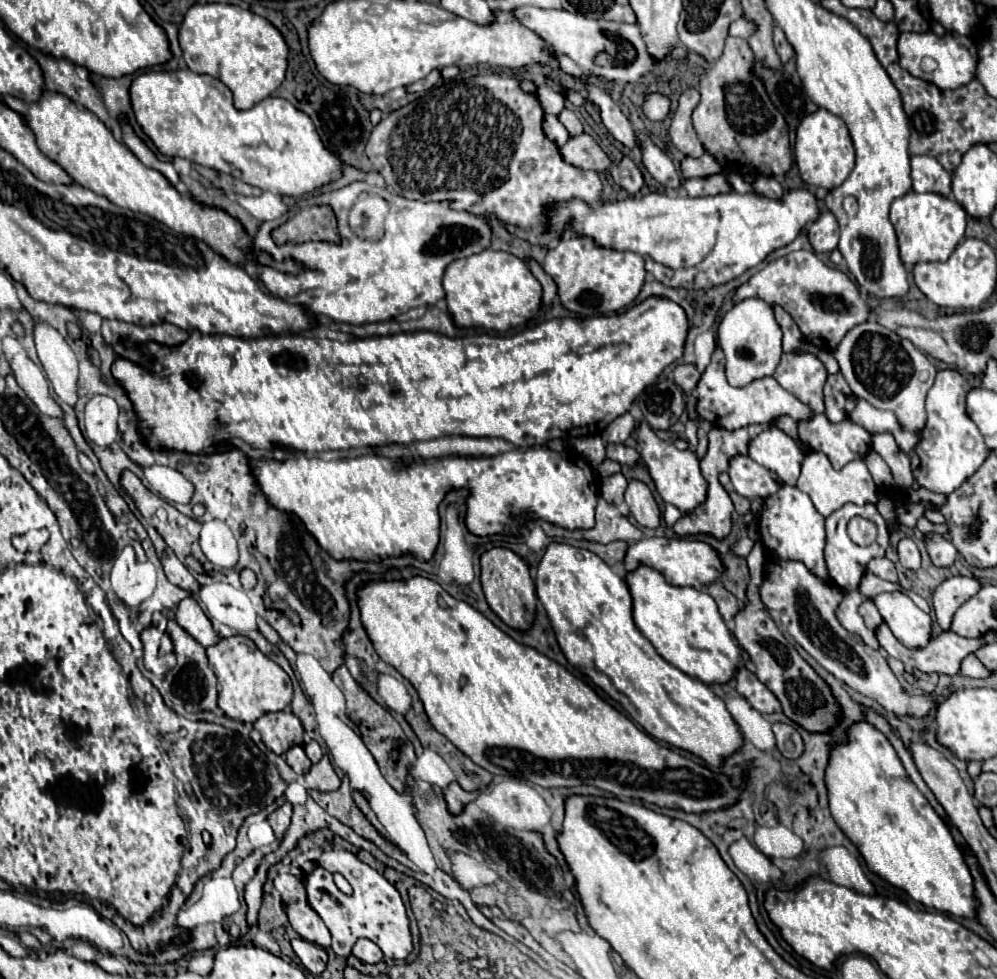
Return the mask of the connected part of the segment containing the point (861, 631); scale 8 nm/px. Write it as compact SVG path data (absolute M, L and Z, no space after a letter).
M859 590L847 592L847 594L843 596L843 600L841 600L841 604L837 606L835 616L837 616L837 620L839 620L849 632L859 634L865 644L869 644L871 648L877 650L877 648L879 648L879 642L877 642L877 638L875 638L875 632L869 630L869 628L863 624L863 618L861 618L859 612L857 612L859 604L863 602L863 598L865 598L865 596L863 596Z

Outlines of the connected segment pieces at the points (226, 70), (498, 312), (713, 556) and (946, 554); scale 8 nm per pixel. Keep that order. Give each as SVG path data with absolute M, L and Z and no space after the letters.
M195 4L179 28L179 44L189 68L219 78L235 96L235 108L247 110L267 98L285 80L289 46L263 16L233 4Z
M483 250L469 258L453 260L443 276L445 300L457 326L479 326L507 332L525 324L539 312L541 284L531 274L525 260L499 250Z
M643 538L631 544L625 556L625 568L635 570L639 564L659 570L665 576L665 580L673 586L693 586L693 588L717 582L725 570L719 554L707 542L685 538Z
M929 534L925 540L925 546L935 566L951 566L957 558L955 546L949 540L945 540L941 534Z

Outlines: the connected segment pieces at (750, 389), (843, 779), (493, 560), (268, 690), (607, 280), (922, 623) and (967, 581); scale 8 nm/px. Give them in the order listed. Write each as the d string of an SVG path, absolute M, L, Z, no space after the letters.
M721 348L715 350L711 364L707 366L705 374L701 376L701 380L697 384L697 394L699 394L697 414L701 418L705 418L711 426L725 428L725 430L737 430L737 428L743 428L749 424L765 424L765 422L773 422L781 416L791 416L793 420L807 420L813 416L809 406L805 406L793 394L789 394L785 388L781 388L779 382L771 376L753 380L751 384L741 386L741 388L733 388L725 378L725 356L723 356Z
M855 722L847 730L847 740L829 748L825 784L829 792L829 810L833 820L843 830L843 834L857 846L871 872L881 876L891 886L905 890L913 900L925 904L927 908L965 918L977 916L977 900L973 900L973 878L969 876L963 852L955 844L943 818L937 816L933 806L907 776L897 752L883 732L879 732L869 722Z
M491 548L481 554L481 584L491 610L513 628L527 630L535 618L535 584L519 554L509 548Z
M245 636L221 638L215 646L207 648L209 666L217 676L217 692L219 692L219 708L233 720L253 724L267 712L279 712L293 698L293 686L287 672L267 658L253 640Z
M589 236L561 238L561 242L547 252L543 270L555 280L563 306L581 318L609 314L629 306L645 280L645 266L639 254L597 246Z
M901 592L879 594L873 598L881 618L895 638L907 648L923 648L931 640L931 616L919 610L913 600Z
M953 576L945 580L941 586L937 586L933 594L933 608L937 614L937 622L943 630L949 630L955 610L971 596L975 596L981 586L981 580L973 576Z

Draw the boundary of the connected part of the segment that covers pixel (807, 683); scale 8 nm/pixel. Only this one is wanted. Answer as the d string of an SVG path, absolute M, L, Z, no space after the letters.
M761 540L755 542L751 554L747 556L747 564L751 570L751 582L747 588L749 600L747 600L745 608L735 616L733 636L739 642L741 650L753 662L757 678L779 698L785 716L789 716L791 722L803 726L809 732L827 732L839 720L839 706L837 706L829 686L797 654L795 646L785 640L785 636L781 634L781 630L777 628L773 618L767 614L763 602L759 600L759 584L763 580L763 568L765 568L765 548L763 548Z

